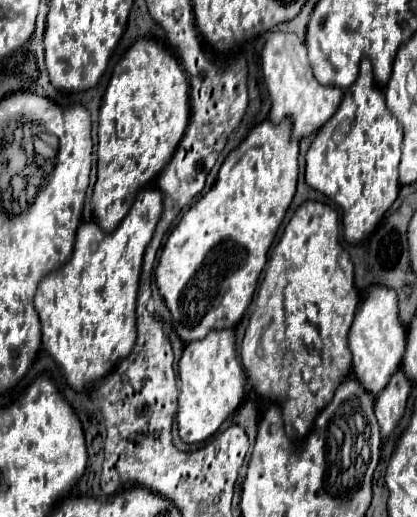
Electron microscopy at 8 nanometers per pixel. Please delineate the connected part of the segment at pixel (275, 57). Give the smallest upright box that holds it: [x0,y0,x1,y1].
[261,31,345,139]

